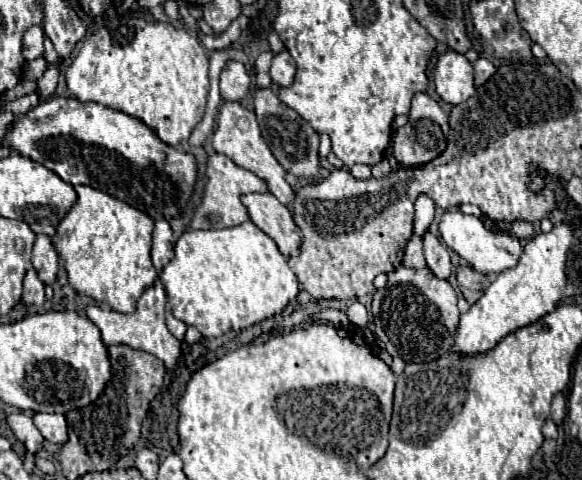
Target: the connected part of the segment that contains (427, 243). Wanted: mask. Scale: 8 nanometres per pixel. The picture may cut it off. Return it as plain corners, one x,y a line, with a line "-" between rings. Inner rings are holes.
430,231
424,235
424,257
428,263
428,269
438,277
438,279
448,279
452,275
452,261
448,247
438,241

